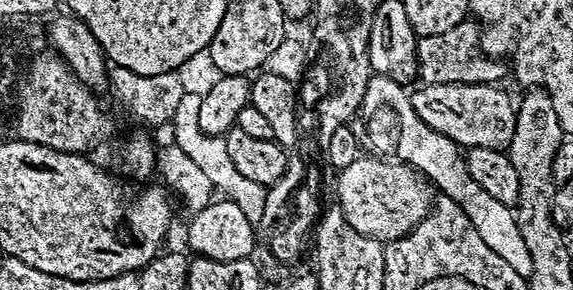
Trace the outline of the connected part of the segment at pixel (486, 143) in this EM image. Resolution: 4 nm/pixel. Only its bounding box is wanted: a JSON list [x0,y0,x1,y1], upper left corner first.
[410,81,516,151]

